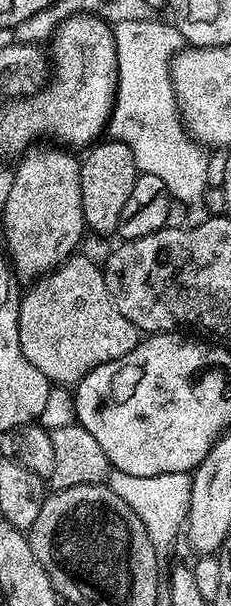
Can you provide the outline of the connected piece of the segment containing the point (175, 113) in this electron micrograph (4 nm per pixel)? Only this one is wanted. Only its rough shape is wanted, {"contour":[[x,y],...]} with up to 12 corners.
{"contour":[[158,17],[113,28],[109,138],[171,200],[201,204],[209,154],[170,76],[183,46]]}

